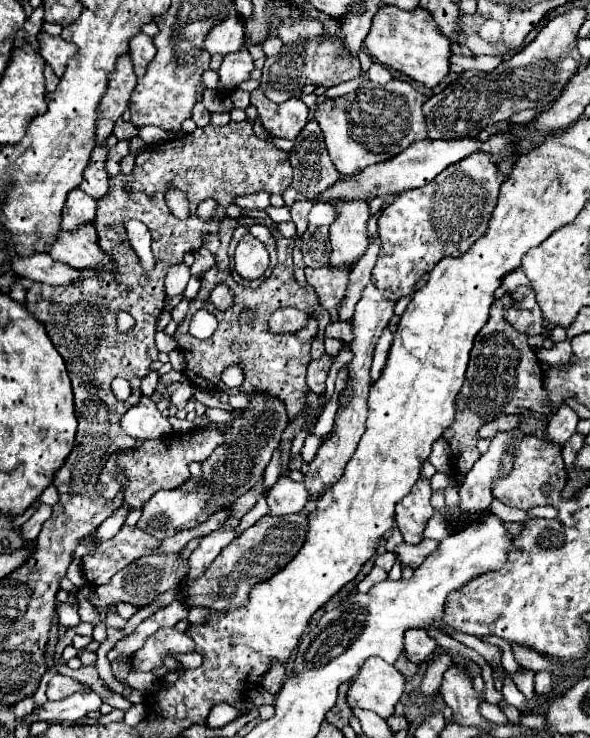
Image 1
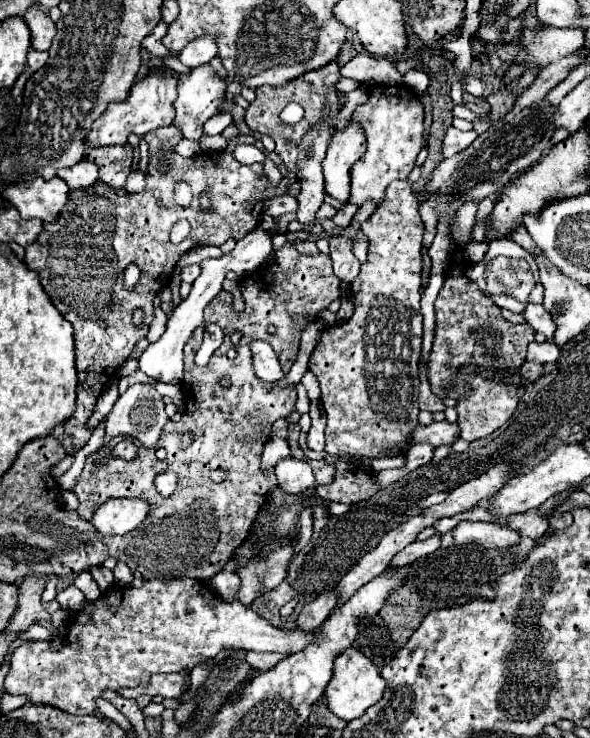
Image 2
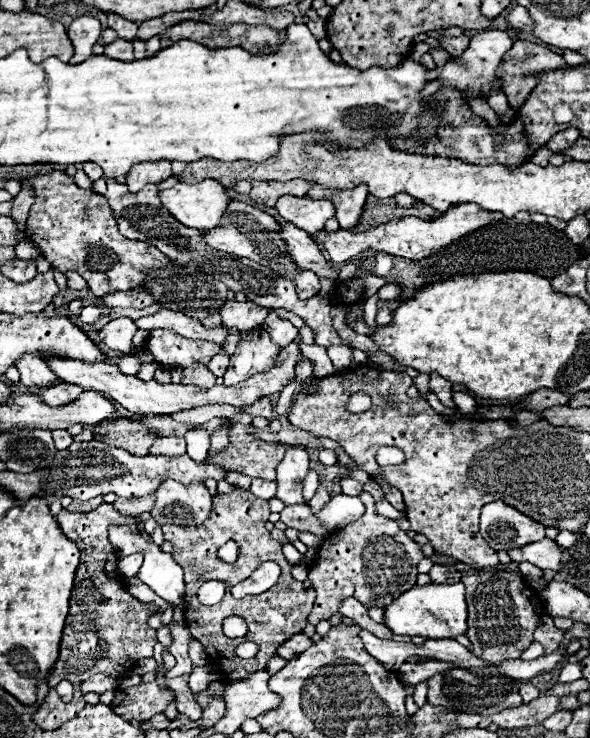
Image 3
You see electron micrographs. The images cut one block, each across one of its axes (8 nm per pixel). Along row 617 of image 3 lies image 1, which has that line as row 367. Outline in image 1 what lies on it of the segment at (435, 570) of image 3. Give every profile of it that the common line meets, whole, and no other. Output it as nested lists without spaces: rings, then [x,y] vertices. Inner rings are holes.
[[[510,296],[494,300],[490,308],[490,318],[478,332],[474,348],[470,352],[466,382],[460,390],[460,396],[456,398],[456,418],[450,424],[450,428],[446,428],[442,434],[450,444],[458,480],[462,480],[464,474],[472,468],[472,464],[480,458],[480,452],[476,448],[478,442],[476,428],[480,428],[480,424],[486,424],[488,420],[494,420],[496,416],[502,414],[520,414],[524,410],[544,412],[544,404],[540,404],[540,396],[544,396],[542,390],[544,372],[540,368],[536,352],[526,342],[528,334],[518,332],[504,318],[504,312],[508,308],[518,308],[518,302],[512,300]]]

